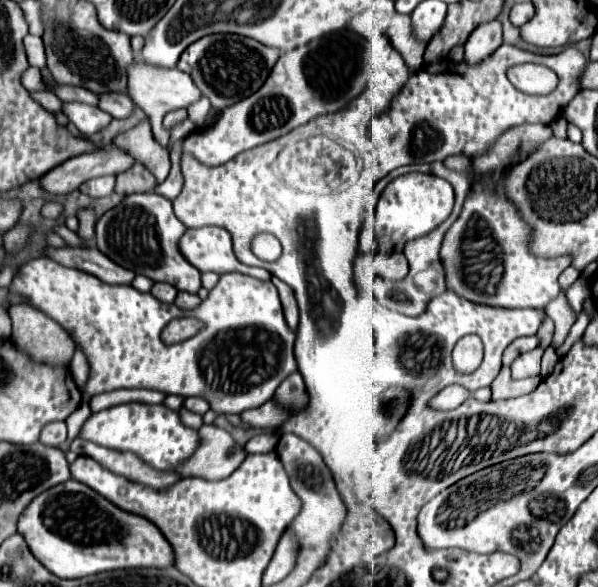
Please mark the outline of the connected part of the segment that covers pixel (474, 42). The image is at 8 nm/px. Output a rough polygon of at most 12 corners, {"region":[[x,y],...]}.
{"region":[[500,21],[480,25],[468,37],[464,61],[480,65],[502,45]]}

